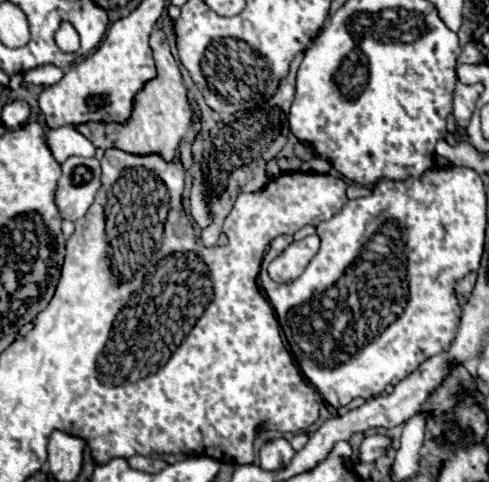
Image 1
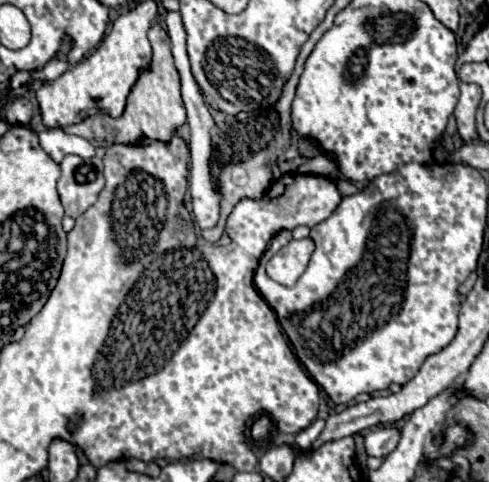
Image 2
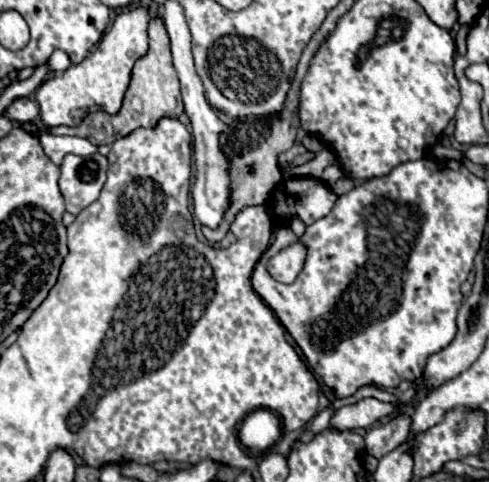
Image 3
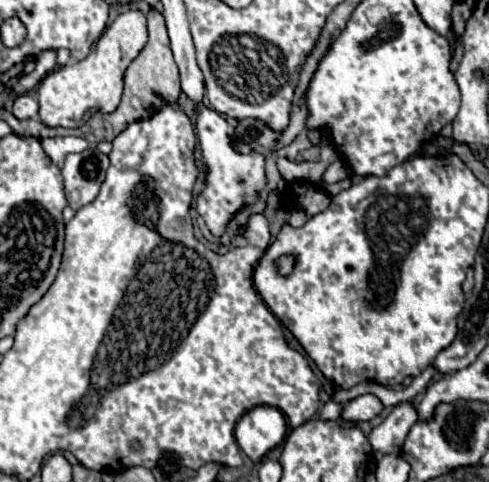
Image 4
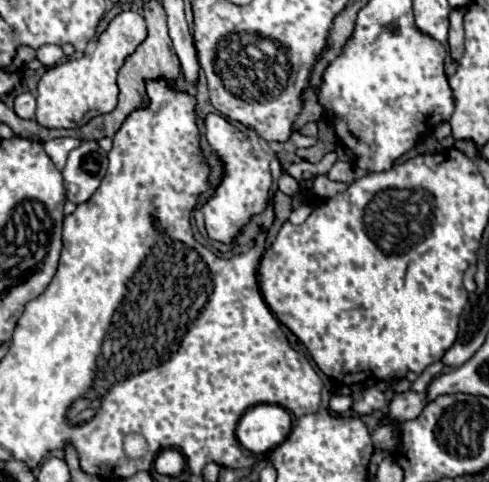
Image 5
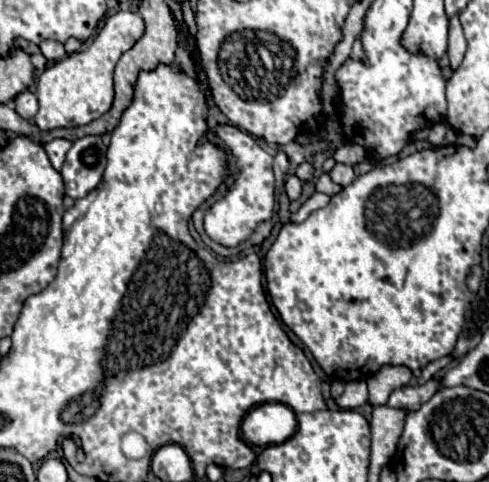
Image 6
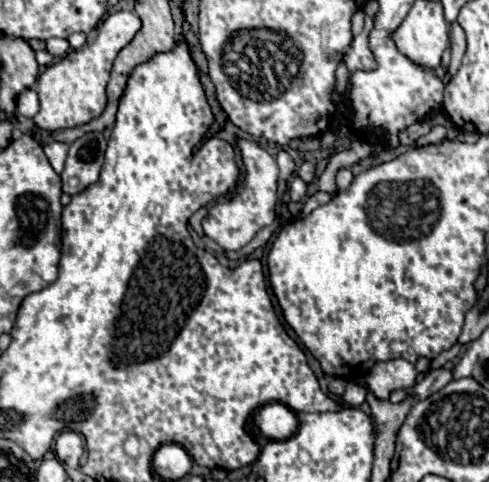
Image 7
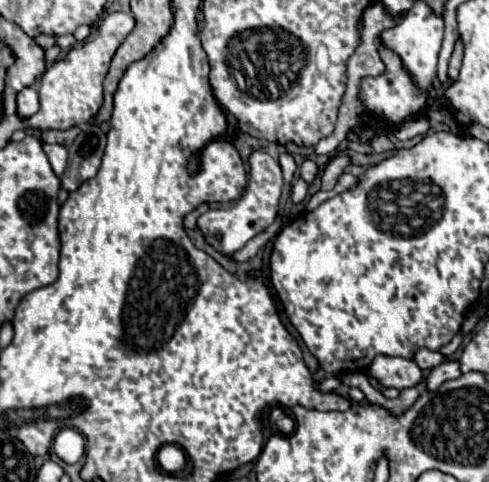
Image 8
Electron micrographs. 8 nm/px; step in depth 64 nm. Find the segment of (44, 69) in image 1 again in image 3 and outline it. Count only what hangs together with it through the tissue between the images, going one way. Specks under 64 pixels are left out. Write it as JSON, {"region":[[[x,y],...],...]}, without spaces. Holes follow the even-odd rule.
{"region":[[[54,50],[54,54],[50,56],[50,70],[52,72],[64,72],[70,66],[70,58],[64,50]]]}

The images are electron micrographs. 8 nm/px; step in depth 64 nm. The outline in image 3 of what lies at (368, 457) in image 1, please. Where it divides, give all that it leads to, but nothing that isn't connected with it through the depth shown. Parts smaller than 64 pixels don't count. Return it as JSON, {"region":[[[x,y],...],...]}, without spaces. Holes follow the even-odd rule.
{"region":[[[400,412],[390,422],[370,428],[368,434],[364,436],[366,452],[372,454],[374,458],[382,458],[384,454],[396,450],[398,446],[402,446],[408,440],[410,426],[412,426],[410,416]]]}

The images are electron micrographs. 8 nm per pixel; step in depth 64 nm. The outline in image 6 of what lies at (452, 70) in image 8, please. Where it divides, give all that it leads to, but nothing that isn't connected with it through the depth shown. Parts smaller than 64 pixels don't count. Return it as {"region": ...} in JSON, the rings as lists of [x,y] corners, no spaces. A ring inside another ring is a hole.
{"region":[[[458,16],[450,18],[450,38],[448,38],[448,58],[450,58],[450,68],[456,70],[464,58],[466,52],[466,38],[460,26]]]}

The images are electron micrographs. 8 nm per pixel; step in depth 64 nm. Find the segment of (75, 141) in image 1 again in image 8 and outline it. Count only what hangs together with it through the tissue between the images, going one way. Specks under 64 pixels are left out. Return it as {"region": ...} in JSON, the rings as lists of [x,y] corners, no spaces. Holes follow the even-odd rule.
{"region":[[[44,144],[44,152],[50,160],[52,170],[56,172],[56,176],[62,176],[64,168],[66,168],[66,158],[68,158],[68,150],[60,144]]]}

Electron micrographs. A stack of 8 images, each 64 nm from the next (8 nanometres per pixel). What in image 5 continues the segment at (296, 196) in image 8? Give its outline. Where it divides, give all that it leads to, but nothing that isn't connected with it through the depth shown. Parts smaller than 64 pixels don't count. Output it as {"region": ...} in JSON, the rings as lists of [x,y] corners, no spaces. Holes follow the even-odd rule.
{"region":[[[284,172],[282,178],[280,178],[280,182],[278,182],[278,190],[284,192],[284,194],[288,194],[288,196],[294,196],[294,192],[298,190],[298,182],[292,180],[292,178]]]}

